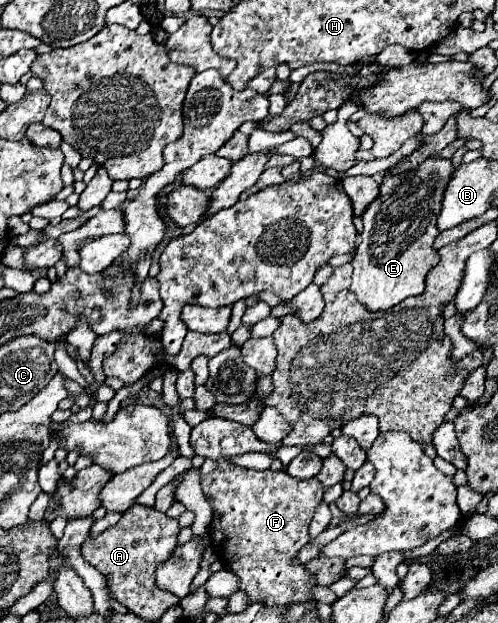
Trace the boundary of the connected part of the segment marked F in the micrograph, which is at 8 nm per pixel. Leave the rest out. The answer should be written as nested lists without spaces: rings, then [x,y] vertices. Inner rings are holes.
[[[218,459],[218,467],[200,479],[206,495],[214,499],[214,519],[210,523],[212,547],[224,561],[224,567],[238,575],[240,589],[250,595],[252,601],[264,605],[288,605],[308,601],[310,587],[314,587],[314,577],[306,571],[304,565],[296,563],[296,553],[302,545],[310,541],[308,525],[314,517],[314,509],[322,501],[324,487],[316,479],[296,479],[286,471],[256,471],[238,467],[228,459]]]

